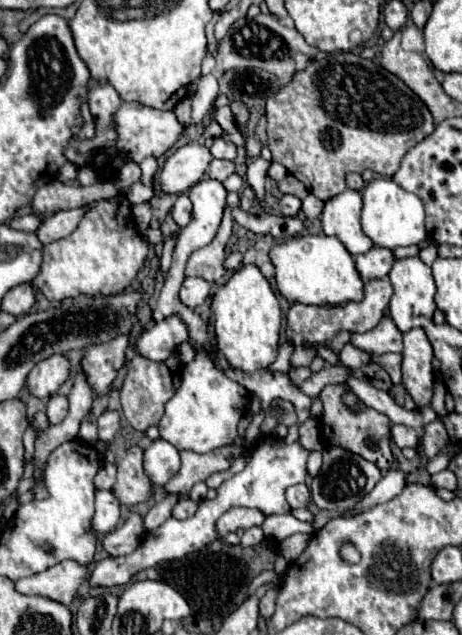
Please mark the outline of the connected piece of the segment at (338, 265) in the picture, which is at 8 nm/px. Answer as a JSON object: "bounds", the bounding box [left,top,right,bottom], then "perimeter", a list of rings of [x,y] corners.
{"bounds":[271,234,363,306],"perimeter":[[[325,234],[297,236],[285,244],[273,246],[271,260],[275,264],[275,280],[279,292],[287,300],[313,306],[337,306],[351,300],[353,302],[363,300],[363,280],[355,268],[353,256],[333,236]]]}

